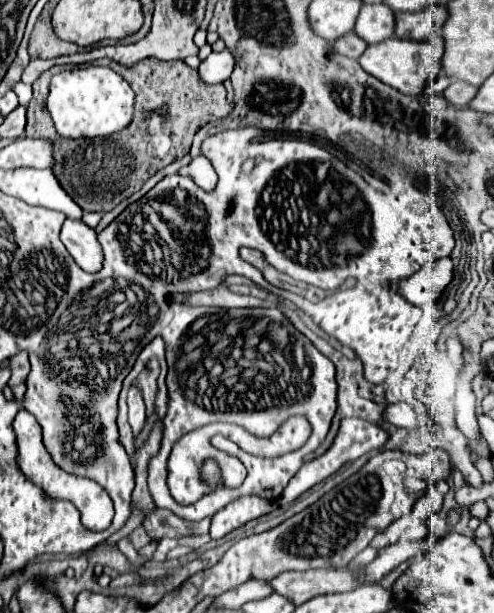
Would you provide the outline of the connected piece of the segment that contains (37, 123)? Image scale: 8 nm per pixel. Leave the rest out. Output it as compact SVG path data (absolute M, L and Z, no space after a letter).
M52 68L34 82L34 98L28 104L28 124L26 124L26 136L30 138L52 138L52 140L56 138L56 130L46 108L48 86L50 86L50 78L54 76L54 72L56 70Z

